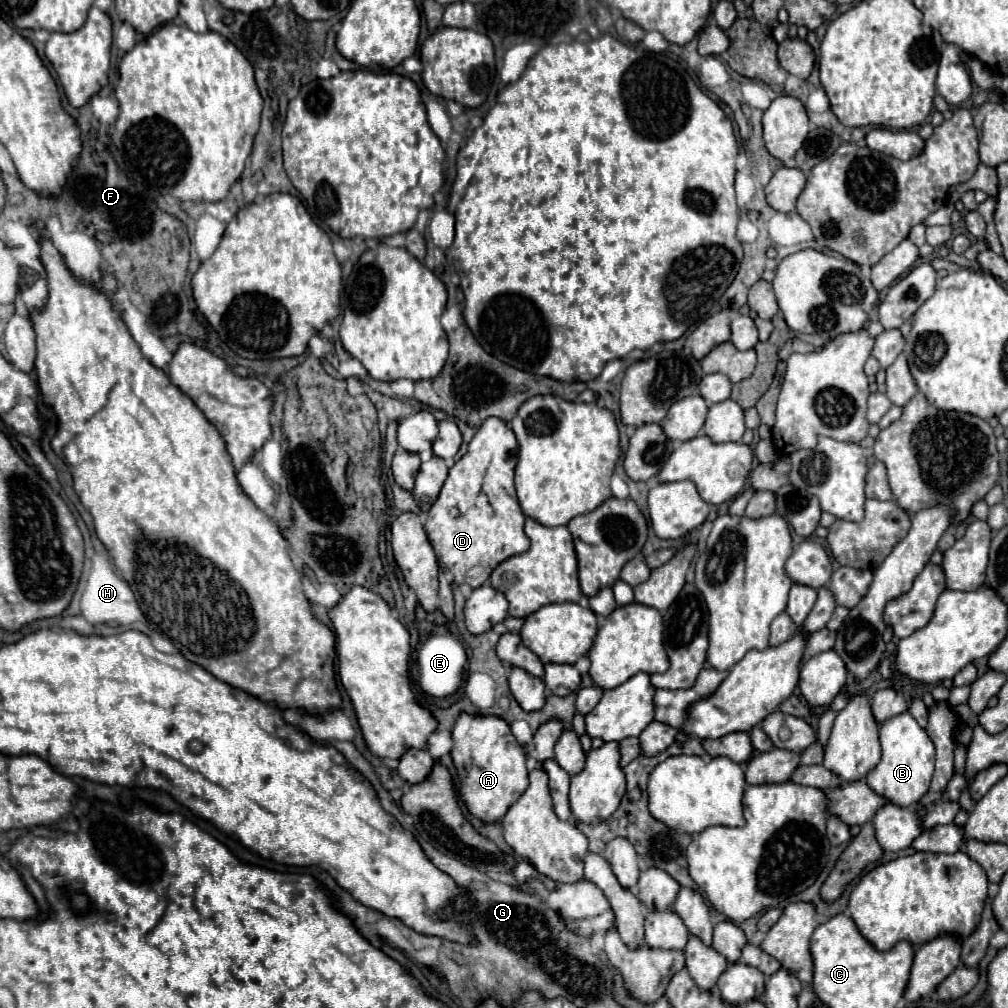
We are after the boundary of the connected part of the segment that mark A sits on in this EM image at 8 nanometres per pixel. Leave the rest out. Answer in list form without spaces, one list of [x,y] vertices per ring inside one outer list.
[[[461,713],[453,727],[451,757],[459,777],[459,795],[469,813],[483,823],[499,821],[529,785],[525,769],[525,749],[513,737],[509,723],[501,717],[473,717]]]

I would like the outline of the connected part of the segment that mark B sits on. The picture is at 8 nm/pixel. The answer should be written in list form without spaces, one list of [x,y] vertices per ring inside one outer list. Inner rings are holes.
[[[905,711],[879,727],[879,739],[883,755],[879,765],[867,775],[865,779],[867,785],[893,805],[909,807],[917,803],[929,791],[929,783],[935,769],[935,747],[929,735],[925,733],[923,727],[919,727],[919,723],[911,717],[911,713]]]

